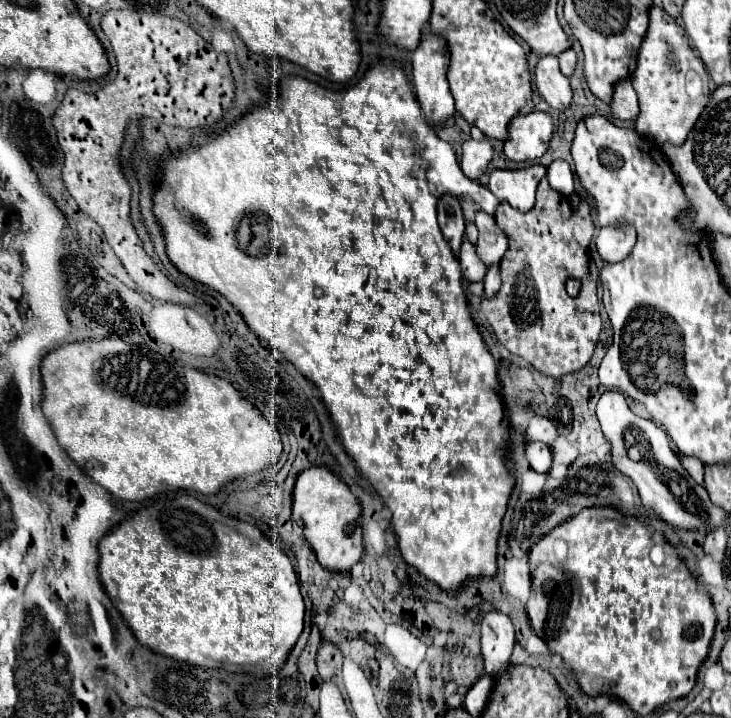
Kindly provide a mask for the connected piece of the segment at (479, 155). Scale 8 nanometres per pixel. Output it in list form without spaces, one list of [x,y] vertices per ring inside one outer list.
[[[485,137],[483,141],[465,141],[463,143],[463,155],[461,155],[461,169],[469,179],[479,179],[487,165],[493,159],[493,145]]]

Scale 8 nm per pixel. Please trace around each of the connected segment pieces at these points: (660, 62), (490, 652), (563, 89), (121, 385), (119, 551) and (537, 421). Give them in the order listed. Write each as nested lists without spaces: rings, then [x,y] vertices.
[[[653,7],[649,13],[649,29],[641,43],[631,83],[641,105],[641,115],[635,123],[639,135],[655,143],[669,141],[681,146],[710,100],[709,75],[695,49],[691,49],[683,27],[679,27],[663,7]]]
[[[491,611],[481,623],[481,655],[485,673],[501,677],[511,667],[511,653],[515,645],[515,629],[507,615]]]
[[[547,55],[539,59],[535,73],[533,73],[535,85],[541,93],[541,97],[553,107],[553,109],[567,109],[573,99],[573,89],[569,85],[569,77],[565,77],[559,71],[559,59],[553,55]]]
[[[89,339],[89,341],[79,341],[79,343],[69,343],[69,345],[57,347],[43,359],[41,373],[43,373],[43,385],[45,385],[43,413],[49,419],[49,423],[53,425],[59,445],[95,483],[99,483],[109,493],[113,493],[115,497],[125,499],[125,501],[151,499],[153,495],[171,491],[171,489],[187,489],[187,491],[197,491],[201,495],[215,495],[225,483],[271,467],[273,463],[277,463],[277,459],[283,453],[283,441],[281,441],[279,431],[259,413],[259,409],[255,405],[251,405],[247,399],[243,399],[239,395],[239,391],[227,379],[207,375],[207,373],[187,367],[179,361],[165,361],[159,355],[147,355],[141,347],[129,345],[123,339],[101,339],[101,341]]]
[[[175,495],[175,497],[161,499],[161,501],[153,503],[151,507],[137,511],[135,515],[131,515],[123,523],[119,523],[115,529],[111,529],[107,535],[103,535],[103,539],[99,541],[99,555],[101,555],[99,557],[99,579],[105,587],[105,593],[109,595],[111,603],[121,611],[121,615],[125,617],[127,625],[131,627],[133,635],[137,637],[137,641],[141,645],[145,645],[165,657],[171,657],[175,661],[197,665],[203,669],[209,669],[209,667],[215,669],[217,665],[235,665],[235,667],[263,665],[263,667],[271,667],[271,669],[281,669],[289,651],[293,649],[293,645],[297,643],[297,639],[303,631],[305,603],[303,603],[297,575],[295,575],[295,569],[293,569],[293,563],[289,561],[289,557],[279,547],[275,547],[267,537],[263,537],[263,533],[257,527],[253,527],[249,523],[245,523],[245,527],[249,527],[249,531],[241,533],[239,521],[227,523],[225,517],[211,505],[205,505],[203,501],[199,501],[191,495]]]
[[[537,415],[537,417],[531,419],[525,437],[529,441],[541,441],[541,443],[553,445],[553,441],[557,439],[557,429],[555,429],[555,425],[547,417],[539,417]]]

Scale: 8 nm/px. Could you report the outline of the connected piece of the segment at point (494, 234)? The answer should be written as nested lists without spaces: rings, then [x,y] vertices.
[[[477,211],[475,225],[479,229],[479,241],[477,241],[477,253],[483,263],[493,265],[499,263],[501,255],[507,251],[507,235],[501,231],[495,223],[495,217],[487,215],[485,211]]]

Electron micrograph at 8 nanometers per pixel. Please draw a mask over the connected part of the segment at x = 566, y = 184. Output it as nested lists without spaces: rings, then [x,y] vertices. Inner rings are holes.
[[[553,161],[549,167],[547,167],[547,179],[549,179],[549,185],[563,193],[563,195],[571,195],[575,191],[575,185],[573,185],[573,171],[569,167],[567,161]]]

